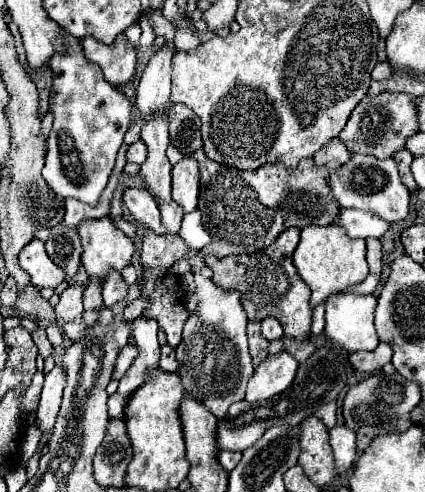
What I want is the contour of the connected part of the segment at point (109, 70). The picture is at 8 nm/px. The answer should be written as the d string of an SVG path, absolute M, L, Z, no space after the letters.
M120 34L112 46L104 46L94 38L84 38L82 48L92 64L98 64L104 80L112 86L124 86L134 78L136 72L136 48L130 46L128 38Z

